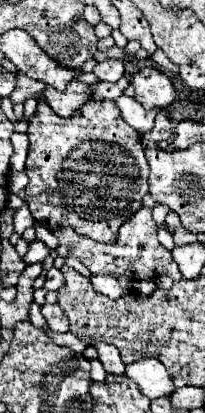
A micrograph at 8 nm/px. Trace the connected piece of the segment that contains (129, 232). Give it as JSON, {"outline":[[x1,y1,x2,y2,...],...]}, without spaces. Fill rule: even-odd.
{"outline":[[141,206,119,228,117,240,113,244,99,244,97,240,91,240,89,236,77,236,77,232,73,232,73,228,57,228,57,230,53,230,53,234,59,240,57,254,61,258,73,256,73,258,81,260,91,270,91,274,119,274,119,276,127,276,131,280,153,280,159,276,169,276,175,282,183,280,181,270,177,268,177,264,171,258,171,252,167,248,163,248,161,242,157,240,157,224,151,216,151,210,145,206]]}

